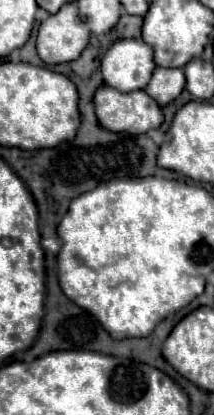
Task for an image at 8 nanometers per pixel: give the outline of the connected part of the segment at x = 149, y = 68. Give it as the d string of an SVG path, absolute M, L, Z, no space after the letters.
M119 39L101 59L101 73L105 85L129 93L145 89L155 71L153 47L143 39Z

